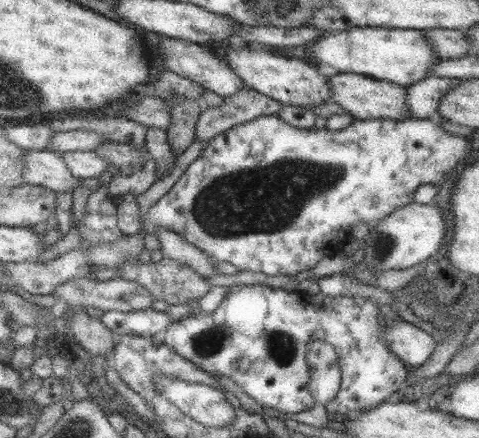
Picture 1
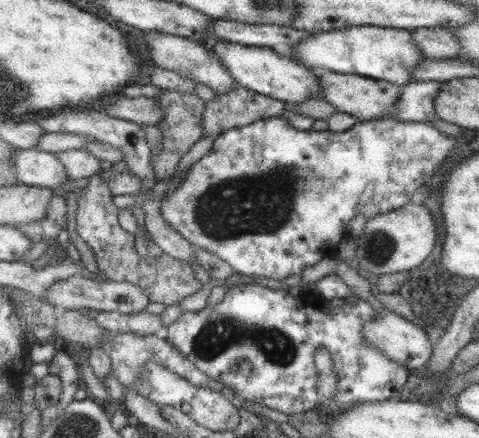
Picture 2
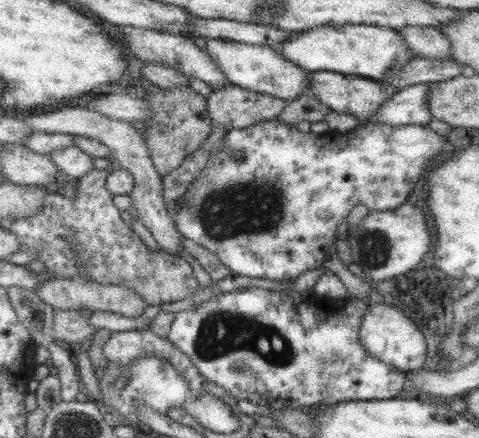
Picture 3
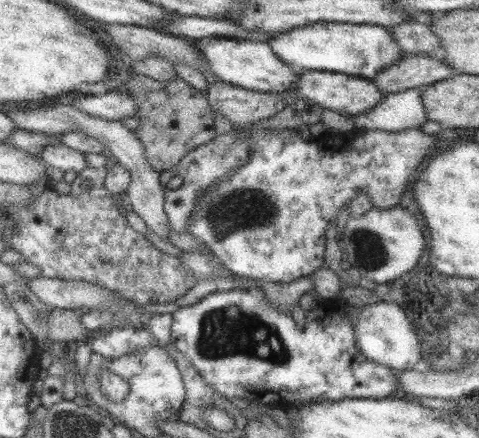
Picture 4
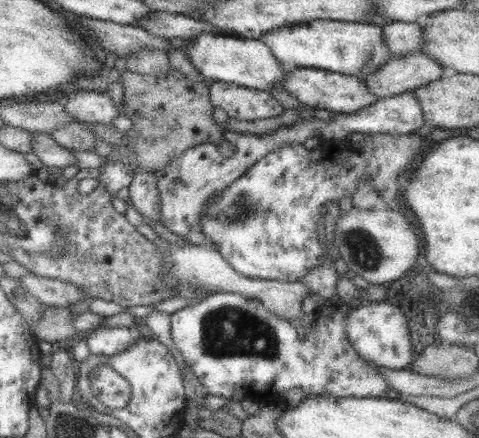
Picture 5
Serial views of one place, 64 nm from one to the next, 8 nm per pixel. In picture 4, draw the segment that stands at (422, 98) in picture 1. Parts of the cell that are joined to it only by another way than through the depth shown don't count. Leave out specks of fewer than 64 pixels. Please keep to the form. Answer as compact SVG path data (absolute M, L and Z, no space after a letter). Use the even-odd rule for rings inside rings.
M411 88L397 94L385 94L385 98L369 112L351 118L353 132L359 130L387 130L399 132L407 128L421 128L427 122L425 108L421 104L421 90Z

